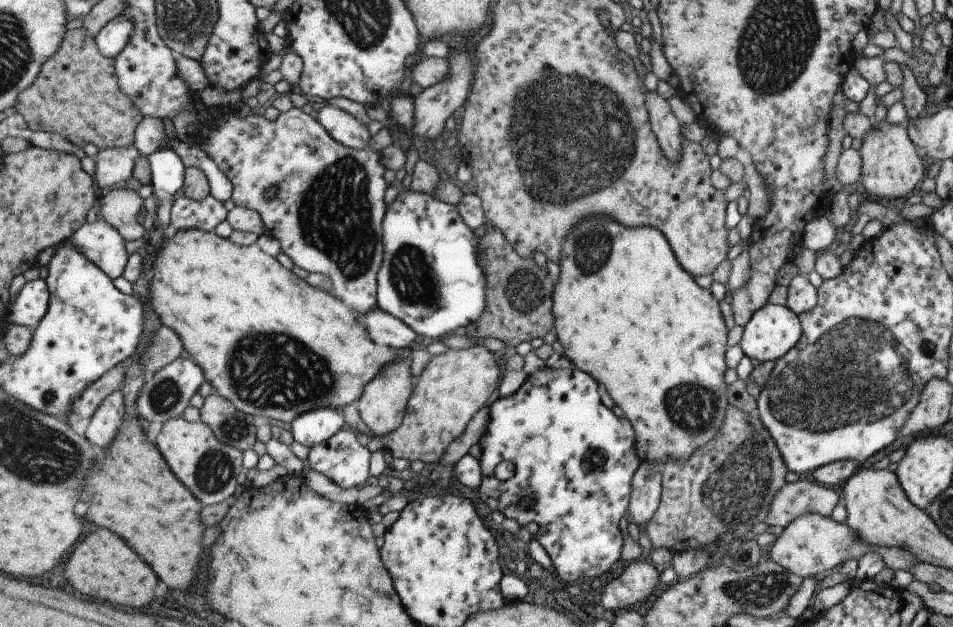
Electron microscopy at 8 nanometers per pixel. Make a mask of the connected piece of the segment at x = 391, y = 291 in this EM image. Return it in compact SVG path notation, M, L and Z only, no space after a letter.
M393 188L387 194L382 218L382 261L376 272L376 306L401 320L416 335L435 339L477 320L484 309L486 294L482 272L485 266L476 240L453 205L443 203L430 194L409 190L402 194L400 189Z

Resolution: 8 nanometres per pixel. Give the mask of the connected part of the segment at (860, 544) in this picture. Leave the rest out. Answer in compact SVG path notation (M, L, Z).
M810 512L800 514L796 519L786 524L781 533L775 536L773 543L765 549L767 558L802 579L813 577L819 572L825 572L825 570L831 570L833 566L837 566L839 562L843 563L849 558L858 561L865 553L874 553L883 561L885 567L892 569L906 570L907 567L917 562L912 554L904 550L893 547L878 547L866 543L858 535L858 532L852 531L845 522L837 522L829 516Z

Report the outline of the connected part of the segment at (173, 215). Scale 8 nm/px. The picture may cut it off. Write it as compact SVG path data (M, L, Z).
M211 193L198 201L179 194L170 206L168 226L177 228L177 231L181 229L213 231L219 222L226 220L227 213L223 203Z

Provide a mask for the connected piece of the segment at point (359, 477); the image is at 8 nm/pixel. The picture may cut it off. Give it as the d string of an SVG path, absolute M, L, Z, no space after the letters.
M344 426L337 432L334 432L327 440L312 446L307 454L307 462L311 469L328 480L334 482L339 488L351 488L351 486L363 486L365 480L369 478L369 457L370 452L367 447L361 446L355 437L356 432L349 426Z

